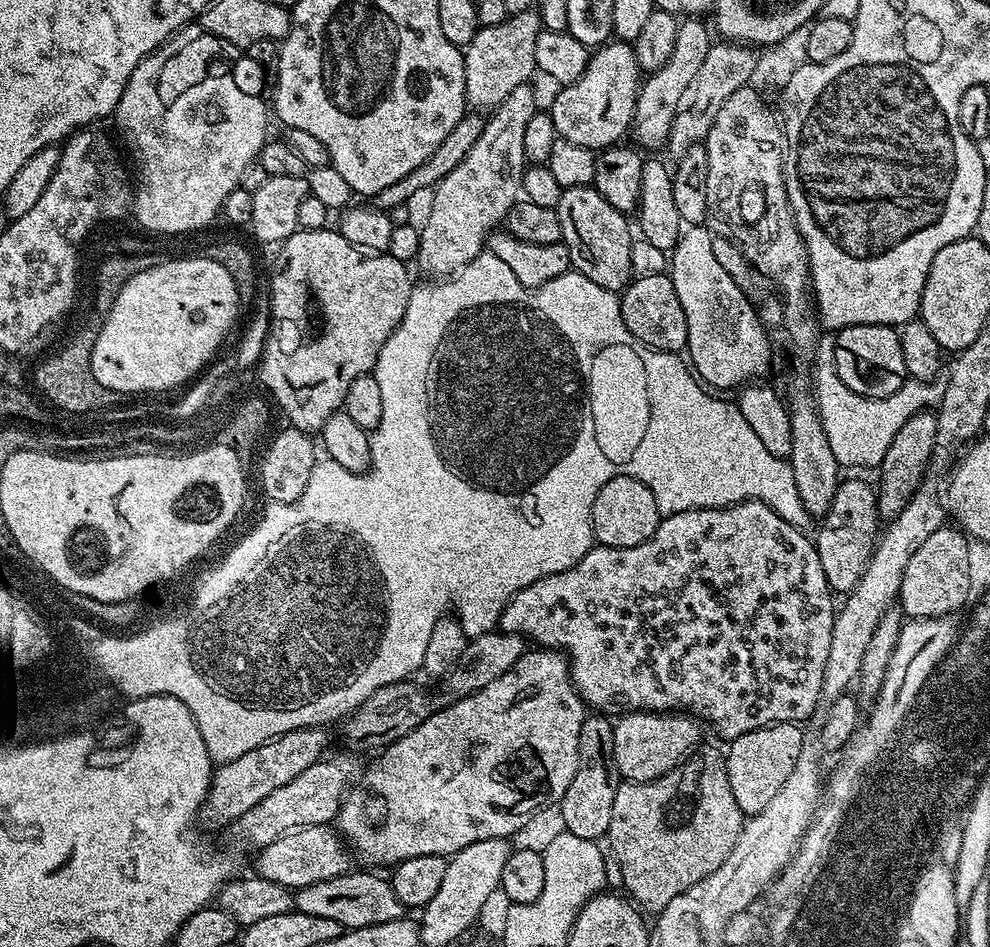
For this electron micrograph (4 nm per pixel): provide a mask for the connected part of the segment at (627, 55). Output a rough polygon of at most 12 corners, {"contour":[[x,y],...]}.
{"contour":[[632,44],[593,51],[550,111],[559,139],[611,148],[633,127]]}

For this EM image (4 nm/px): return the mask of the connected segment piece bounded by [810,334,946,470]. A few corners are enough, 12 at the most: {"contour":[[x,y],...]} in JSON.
{"contour":[[819,337],[812,395],[836,461],[875,469],[906,418],[935,409],[946,379],[854,394]]}

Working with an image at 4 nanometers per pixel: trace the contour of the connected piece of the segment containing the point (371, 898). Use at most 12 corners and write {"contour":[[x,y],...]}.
{"contour":[[353,870],[297,888],[295,911],[346,930],[405,915],[391,883]]}

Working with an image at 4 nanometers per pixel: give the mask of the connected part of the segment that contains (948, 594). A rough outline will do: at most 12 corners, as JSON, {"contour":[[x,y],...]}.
{"contour":[[934,530],[910,557],[898,597],[908,618],[970,600],[969,537]]}

